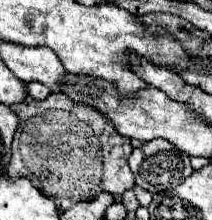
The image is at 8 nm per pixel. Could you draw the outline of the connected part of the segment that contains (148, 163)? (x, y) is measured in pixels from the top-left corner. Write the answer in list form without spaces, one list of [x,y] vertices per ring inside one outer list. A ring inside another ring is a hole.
[[[150,140],[140,148],[134,148],[128,164],[134,172],[136,184],[152,194],[182,184],[194,170],[188,154],[166,140]]]

